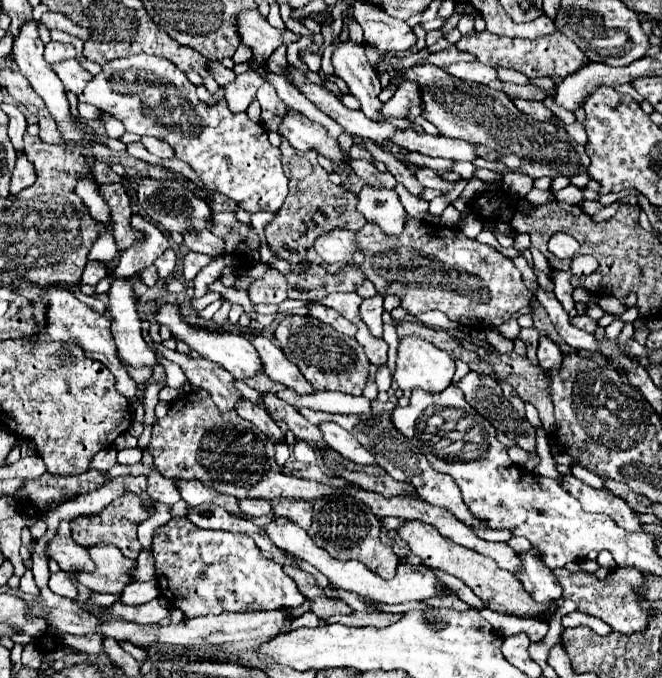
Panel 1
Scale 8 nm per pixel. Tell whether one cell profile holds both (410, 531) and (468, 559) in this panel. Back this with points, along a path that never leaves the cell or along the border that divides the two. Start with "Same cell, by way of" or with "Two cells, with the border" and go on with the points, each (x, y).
Same cell, by way of (439, 551)

